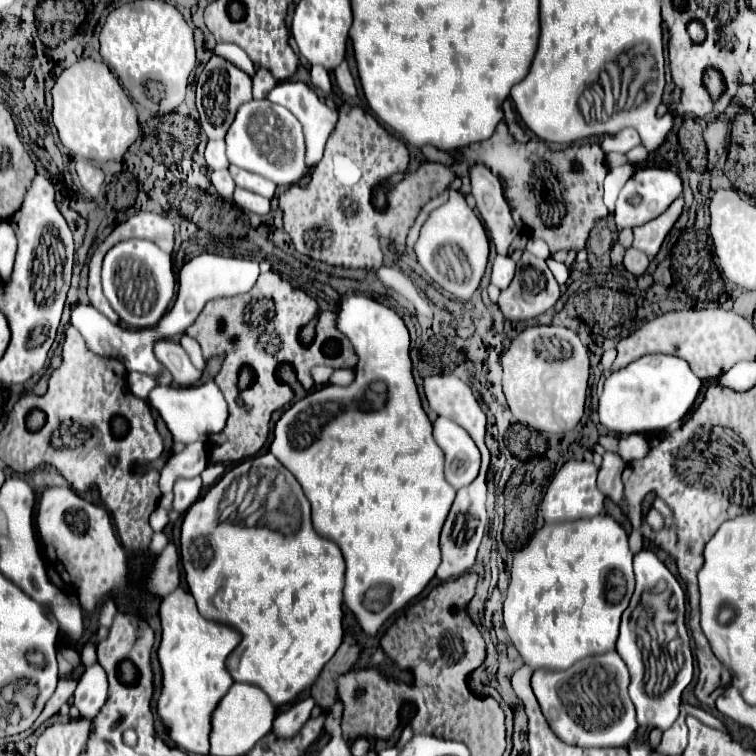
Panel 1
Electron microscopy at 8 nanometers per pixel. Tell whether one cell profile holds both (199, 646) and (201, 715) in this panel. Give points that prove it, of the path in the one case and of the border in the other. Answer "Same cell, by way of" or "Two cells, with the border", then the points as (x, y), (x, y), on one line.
Same cell, by way of (193, 681)

